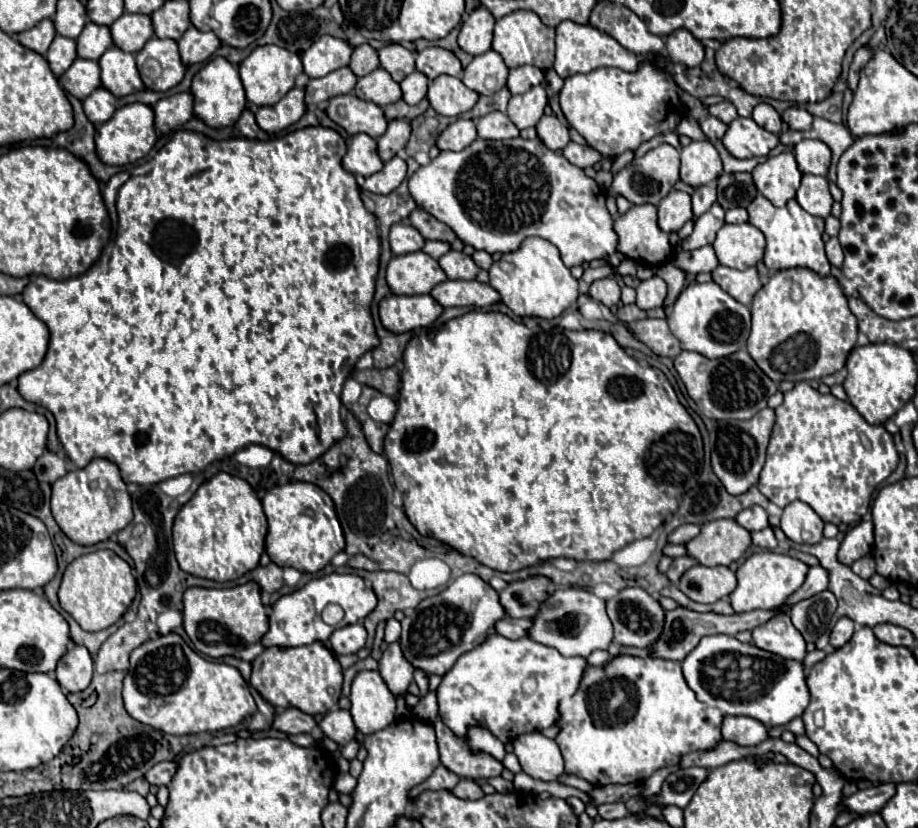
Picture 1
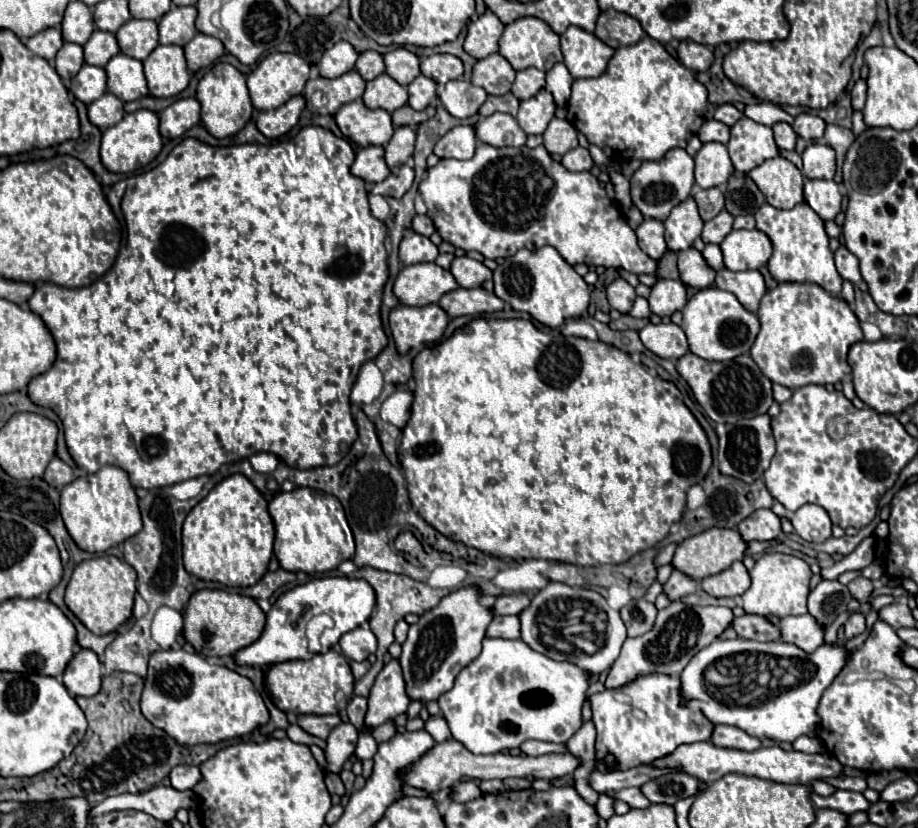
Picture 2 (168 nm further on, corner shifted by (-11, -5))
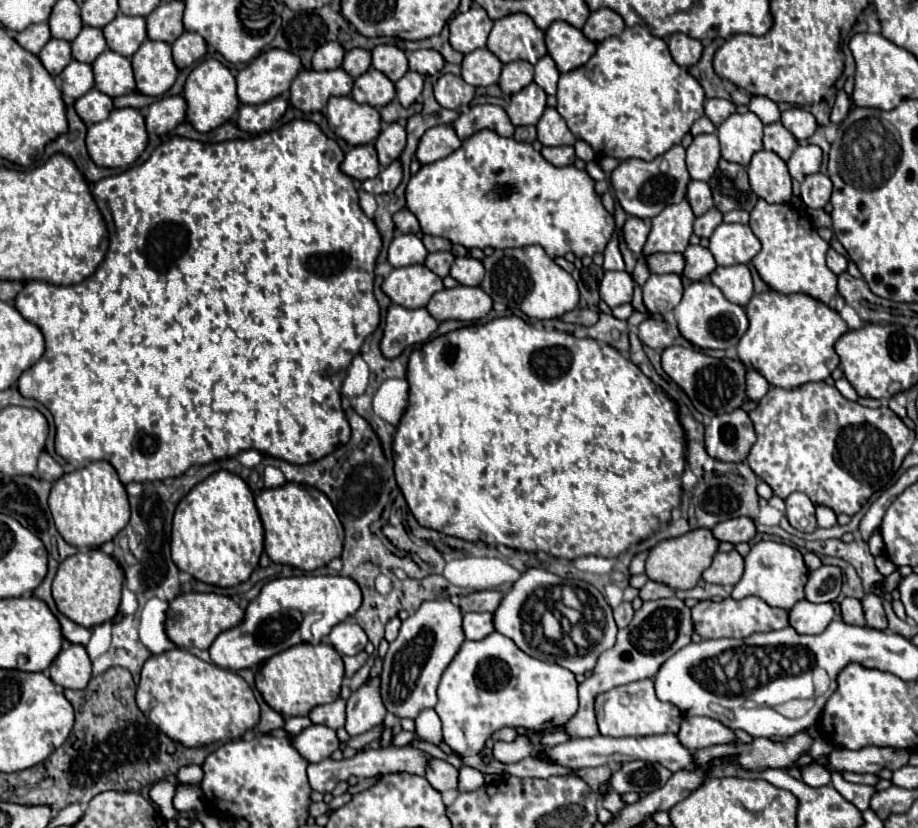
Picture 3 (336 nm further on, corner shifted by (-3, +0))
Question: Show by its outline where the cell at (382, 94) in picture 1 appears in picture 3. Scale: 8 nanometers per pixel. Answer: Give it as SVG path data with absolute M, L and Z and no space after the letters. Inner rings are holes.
M370 67L364 75L360 75L354 81L352 99L356 103L366 103L366 105L372 105L376 109L382 109L394 97L396 97L394 83L384 73L380 73L378 69Z

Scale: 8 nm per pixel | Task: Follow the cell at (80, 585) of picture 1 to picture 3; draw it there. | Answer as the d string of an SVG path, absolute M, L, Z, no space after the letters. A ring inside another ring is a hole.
M90 549L66 557L52 583L52 595L60 613L82 627L94 627L116 617L120 607L120 595L124 585L124 573L120 565L100 549Z

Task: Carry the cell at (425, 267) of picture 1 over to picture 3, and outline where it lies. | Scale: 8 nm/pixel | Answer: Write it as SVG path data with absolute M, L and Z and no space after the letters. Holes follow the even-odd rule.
M408 265L392 269L392 273L382 283L382 291L392 299L392 303L406 309L426 307L430 297L442 289L442 279L426 265Z

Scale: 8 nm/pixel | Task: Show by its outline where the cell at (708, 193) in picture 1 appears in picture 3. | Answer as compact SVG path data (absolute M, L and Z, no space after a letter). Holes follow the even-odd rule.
M690 181L690 183L688 183L686 199L688 199L694 215L704 215L710 207L714 207L710 187L708 187L708 183L704 183L704 181Z

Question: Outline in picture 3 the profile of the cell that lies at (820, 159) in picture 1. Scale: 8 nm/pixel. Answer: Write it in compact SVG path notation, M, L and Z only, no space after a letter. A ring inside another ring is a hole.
M798 145L788 159L788 171L796 181L802 181L810 173L818 173L822 165L822 149L818 145Z

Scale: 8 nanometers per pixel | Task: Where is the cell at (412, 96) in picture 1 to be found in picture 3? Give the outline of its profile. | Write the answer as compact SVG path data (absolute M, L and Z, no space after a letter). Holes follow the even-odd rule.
M408 71L398 83L396 83L396 97L404 107L410 107L422 93L424 79L416 71Z

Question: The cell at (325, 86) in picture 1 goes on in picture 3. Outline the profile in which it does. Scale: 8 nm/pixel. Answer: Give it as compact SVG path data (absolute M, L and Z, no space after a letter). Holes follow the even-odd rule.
M304 69L292 83L290 103L304 113L322 111L332 95L350 95L352 85L354 81L344 69Z

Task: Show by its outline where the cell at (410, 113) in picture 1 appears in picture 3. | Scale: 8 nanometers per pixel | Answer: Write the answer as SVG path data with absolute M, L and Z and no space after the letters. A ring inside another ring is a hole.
M396 99L392 101L392 103L388 103L386 107L382 107L380 109L380 115L382 115L382 121L386 121L386 123L404 123L408 117L412 117L414 115L414 109L412 107L402 107Z

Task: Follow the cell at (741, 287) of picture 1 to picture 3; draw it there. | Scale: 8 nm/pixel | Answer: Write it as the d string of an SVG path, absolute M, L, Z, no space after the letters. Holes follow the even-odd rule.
M746 265L716 267L710 275L710 281L716 287L720 287L720 291L724 293L724 297L730 303L736 303L740 307L744 307L754 293L752 275L750 275L750 269Z

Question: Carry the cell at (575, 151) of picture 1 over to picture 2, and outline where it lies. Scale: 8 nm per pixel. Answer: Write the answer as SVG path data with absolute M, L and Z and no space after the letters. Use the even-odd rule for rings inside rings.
M582 146L566 152L566 154L562 156L560 164L562 164L566 170L570 170L570 172L582 172L582 170L590 170L590 168L594 166L590 152L588 152L586 148L582 148Z

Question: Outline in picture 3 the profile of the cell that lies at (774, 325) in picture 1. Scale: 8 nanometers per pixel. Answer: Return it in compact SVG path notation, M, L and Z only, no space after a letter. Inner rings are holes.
M770 289L752 295L746 313L750 327L738 343L738 359L766 377L772 387L794 389L810 381L824 381L838 367L834 343L848 331L848 325L822 301L806 293L784 295Z

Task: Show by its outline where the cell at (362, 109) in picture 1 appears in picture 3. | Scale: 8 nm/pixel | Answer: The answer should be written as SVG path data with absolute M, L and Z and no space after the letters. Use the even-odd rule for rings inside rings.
M332 97L326 105L330 129L350 145L366 145L380 135L382 121L378 109L360 105L352 97Z

